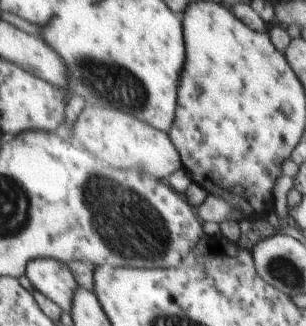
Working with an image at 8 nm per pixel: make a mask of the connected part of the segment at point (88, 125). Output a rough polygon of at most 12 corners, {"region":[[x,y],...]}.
{"region":[[84,108],[73,134],[116,168],[160,180],[184,168],[167,132]]}

